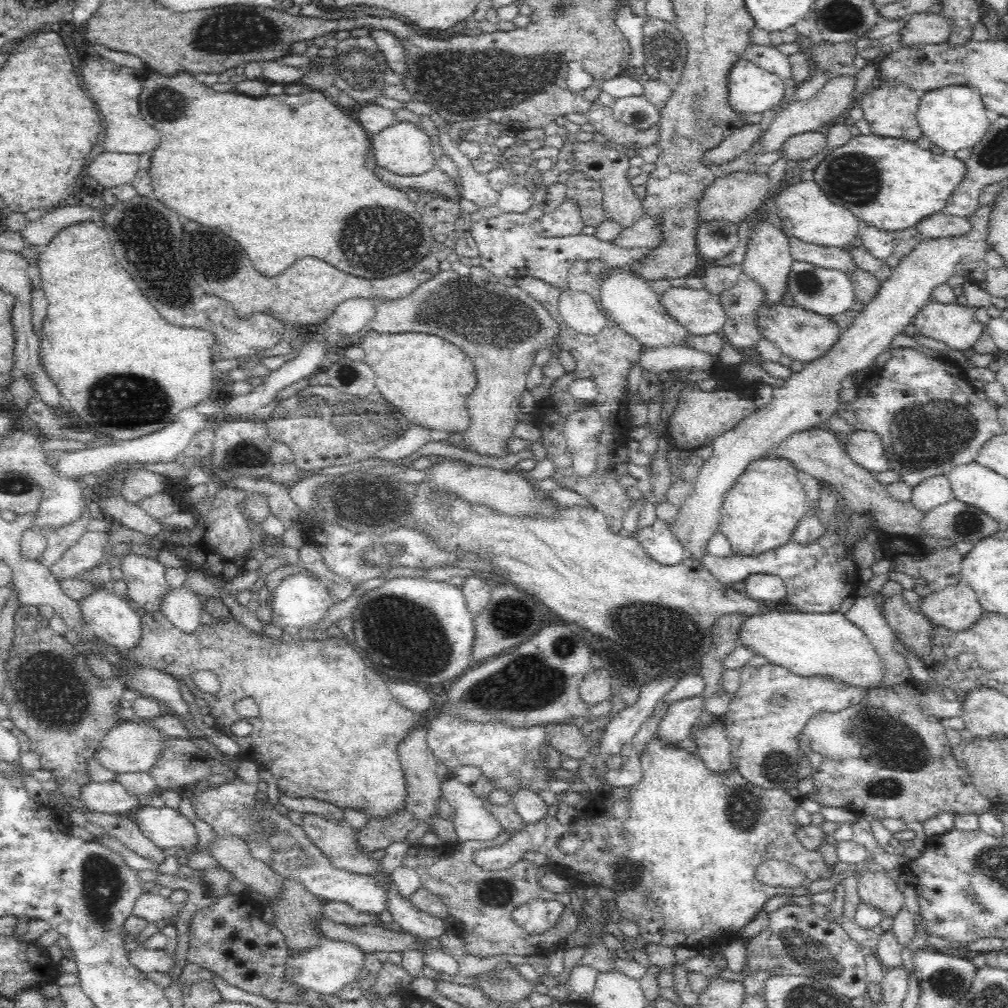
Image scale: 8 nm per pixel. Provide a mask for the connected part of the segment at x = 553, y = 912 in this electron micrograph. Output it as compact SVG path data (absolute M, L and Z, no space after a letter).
M534 900L526 907L514 909L511 915L518 926L539 936L546 928L557 924L557 920L561 918L561 910L557 901Z

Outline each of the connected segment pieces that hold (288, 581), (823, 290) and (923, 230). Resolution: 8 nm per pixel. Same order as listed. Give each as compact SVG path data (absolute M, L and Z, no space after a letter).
M300 572L288 576L282 580L272 593L272 614L271 621L276 626L296 626L300 630L316 630L316 622L324 618L324 614L334 606L333 598L329 595L329 589L324 586L320 579L314 579Z
M792 260L787 275L787 294L792 295L794 305L807 311L815 312L823 317L832 317L836 314L850 314L850 307L856 302L854 285L844 273L830 268L819 268L808 262Z
M932 214L913 227L924 239L938 239L948 236L961 236L970 232L971 224L966 217Z

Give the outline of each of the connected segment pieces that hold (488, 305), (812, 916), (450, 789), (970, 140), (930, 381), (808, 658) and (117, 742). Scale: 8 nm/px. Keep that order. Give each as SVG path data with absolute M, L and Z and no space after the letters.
M442 270L404 297L376 305L374 318L356 336L346 338L346 347L359 345L368 330L384 334L424 332L442 336L470 356L476 371L476 386L466 399L470 426L459 437L467 450L486 456L504 456L506 442L516 426L520 395L538 352L557 343L560 326L549 312L518 286L492 284L472 275Z
M791 903L779 907L769 913L768 927L745 945L751 972L772 970L775 975L805 975L852 999L868 992L862 947L838 923L818 917L809 907Z
M453 776L441 782L441 789L443 797L455 808L458 842L491 840L500 835L503 828L474 794L472 784L464 784Z
M950 85L923 93L917 110L917 121L933 145L940 146L946 155L953 156L956 150L976 146L988 132L990 121L986 111L982 95L976 87Z
M898 348L891 351L892 358L884 364L880 369L869 372L860 383L856 385L857 395L855 399L848 403L842 403L837 410L838 416L848 420L856 431L872 431L875 432L882 441L887 458L889 458L891 469L898 470L902 475L901 481L905 482L909 487L916 487L921 484L921 480L930 478L934 475L947 475L954 467L961 464L968 464L975 460L979 448L996 434L1002 434L1005 430L1002 428L998 420L997 407L981 401L978 398L977 389L970 383L970 379L966 376L965 368L960 363L949 360L947 358L930 358L916 349Z
M770 609L746 616L738 630L738 644L772 664L783 666L798 676L829 676L852 686L874 689L881 686L884 665L870 641L845 614L779 611Z
M120 721L104 736L93 757L104 768L113 773L147 772L161 761L161 753L165 750L163 735L149 726L147 722Z

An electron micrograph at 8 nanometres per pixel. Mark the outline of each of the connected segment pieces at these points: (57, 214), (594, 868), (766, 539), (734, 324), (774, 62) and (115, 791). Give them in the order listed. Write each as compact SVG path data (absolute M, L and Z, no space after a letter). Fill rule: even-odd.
M64 206L56 208L53 212L47 212L35 222L28 222L28 228L24 228L22 237L31 248L36 245L48 245L60 230L72 224L82 222L94 222L102 224L104 214L90 208L90 206Z
M653 736L653 739L646 745L646 749L640 755L641 766L643 769L643 776L638 784L633 784L628 787L612 787L608 798L602 798L598 801L598 806L590 806L586 808L588 812L584 812L582 818L576 817L568 824L560 824L556 817L543 816L541 820L536 823L525 823L525 826L520 831L510 831L510 839L505 844L500 844L490 848L477 850L473 854L474 864L485 868L486 870L500 870L500 868L508 868L512 866L516 860L522 859L522 854L526 850L532 850L534 854L542 854L546 856L549 865L560 866L560 870L576 870L580 880L587 881L590 884L601 885L608 888L615 899L617 908L620 911L621 917L626 918L630 922L636 922L640 930L639 934L642 936L644 942L653 942L654 944L665 944L666 946L676 947L677 945L684 945L686 947L698 947L698 940L702 938L711 938L717 944L724 944L728 940L734 940L740 928L746 926L758 910L764 906L764 903L773 896L785 894L796 896L804 896L808 892L810 884L815 880L826 880L828 885L831 885L832 878L834 878L833 867L828 865L824 855L818 850L808 850L796 839L795 831L798 822L794 815L796 806L800 800L792 797L783 788L760 788L755 784L748 782L734 766L733 770L728 775L720 776L714 771L710 771L704 760L698 757L698 754L690 753L688 750L675 746L671 741L664 741L658 736ZM565 833L578 833L584 837L584 847L574 854L566 854L560 849L556 848L555 843L559 840L561 835ZM776 859L783 860L798 865L800 871L804 873L804 882L800 886L788 888L787 886L766 886L759 880L756 880L756 867L762 864L763 860Z
M764 456L762 459L752 461L746 467L746 472L743 472L730 488L722 503L719 531L728 538L734 555L758 556L790 541L797 524L809 510L807 495L798 482L796 472L796 466L788 459Z
M740 280L731 288L724 288L719 295L722 306L727 312L726 322L721 330L721 336L726 337L732 347L738 349L752 349L763 338L757 325L757 310L766 303L764 289L754 280Z
M751 43L742 57L760 68L764 68L768 72L777 74L786 84L794 84L792 79L792 71L788 57L780 53L774 46L762 46L760 44Z
M118 781L89 782L81 787L82 806L94 812L129 815L143 805L144 800L132 796Z

